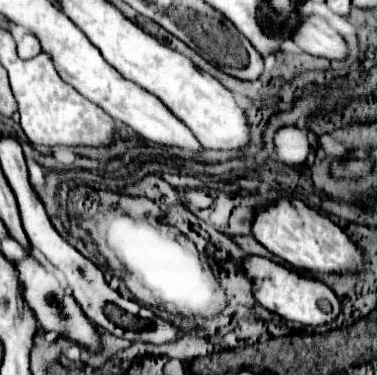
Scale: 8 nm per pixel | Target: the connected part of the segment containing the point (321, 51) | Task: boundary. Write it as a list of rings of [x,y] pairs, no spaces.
[[[309,16],[301,28],[297,28],[297,36],[293,36],[295,44],[307,54],[343,62],[349,56],[349,46],[341,38],[341,34],[321,16]]]

